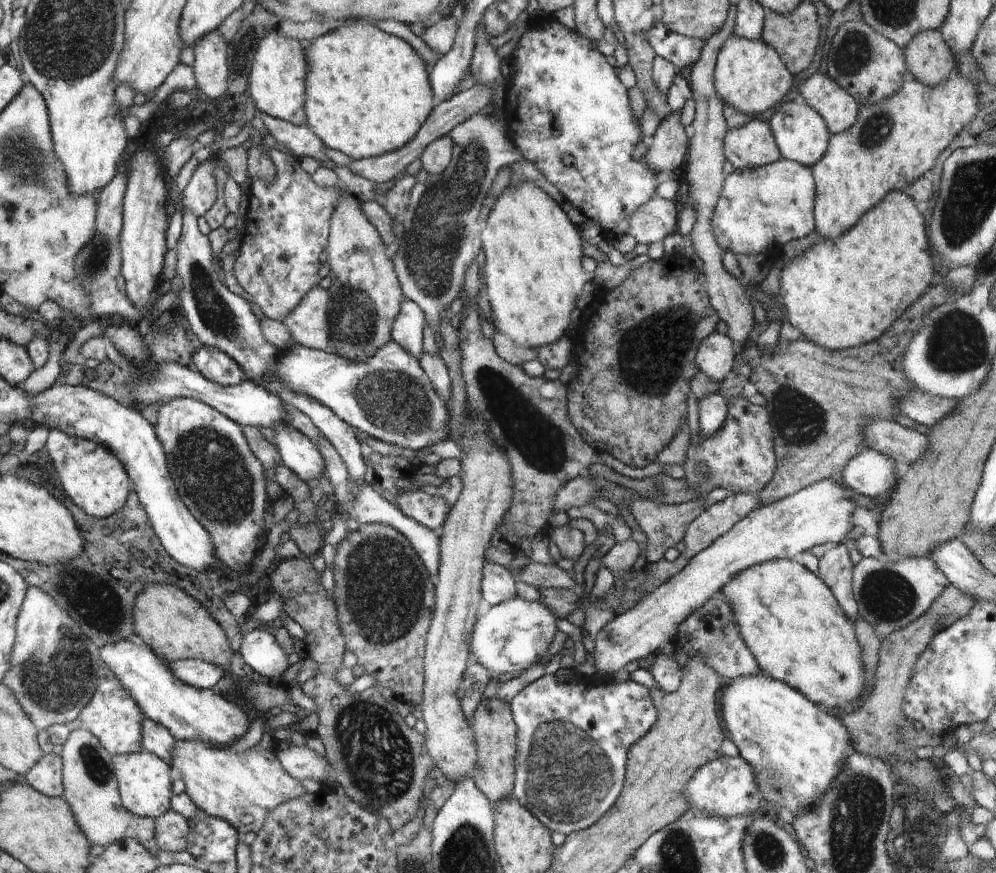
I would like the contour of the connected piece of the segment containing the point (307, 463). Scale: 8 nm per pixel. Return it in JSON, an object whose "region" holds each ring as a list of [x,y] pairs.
{"region":[[[277,425],[273,429],[276,436],[272,442],[277,446],[283,464],[304,482],[319,480],[327,468],[316,442],[290,425]]]}

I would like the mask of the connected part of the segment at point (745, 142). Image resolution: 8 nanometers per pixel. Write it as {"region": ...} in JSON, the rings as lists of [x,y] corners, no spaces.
{"region":[[[756,118],[740,128],[729,129],[723,153],[735,169],[766,166],[782,157],[769,124]]]}

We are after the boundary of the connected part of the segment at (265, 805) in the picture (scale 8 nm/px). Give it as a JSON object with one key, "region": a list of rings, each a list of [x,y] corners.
{"region":[[[178,741],[175,744],[171,763],[178,770],[178,775],[185,782],[185,792],[191,798],[192,802],[199,810],[207,813],[208,816],[216,817],[233,825],[240,836],[247,832],[260,831],[269,818],[269,813],[274,811],[279,805],[288,803],[291,800],[299,799],[306,795],[302,783],[296,780],[290,773],[286,772],[281,765],[276,751],[260,750],[256,752],[253,748],[240,753],[230,752],[230,747],[221,749],[203,742],[196,741]]]}

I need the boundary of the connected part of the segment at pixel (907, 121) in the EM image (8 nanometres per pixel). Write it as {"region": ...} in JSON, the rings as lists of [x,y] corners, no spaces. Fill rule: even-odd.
{"region":[[[958,73],[952,75],[950,79],[944,81],[938,87],[929,87],[922,84],[914,78],[907,76],[904,79],[904,84],[901,89],[892,97],[884,99],[880,103],[870,106],[860,106],[859,113],[856,122],[848,128],[847,131],[830,135],[829,145],[824,156],[813,164],[811,171],[816,185],[816,198],[815,198],[815,230],[818,232],[820,238],[828,239],[831,241],[838,241],[841,236],[850,230],[861,219],[861,216],[868,212],[871,208],[874,208],[890,191],[906,191],[906,188],[912,184],[915,180],[923,176],[926,170],[930,170],[935,164],[938,155],[960,134],[960,130],[972,122],[972,118],[976,116],[978,112],[978,100],[976,100],[976,90],[974,90],[974,84],[970,84],[968,80],[964,80],[962,76],[958,76]]]}

